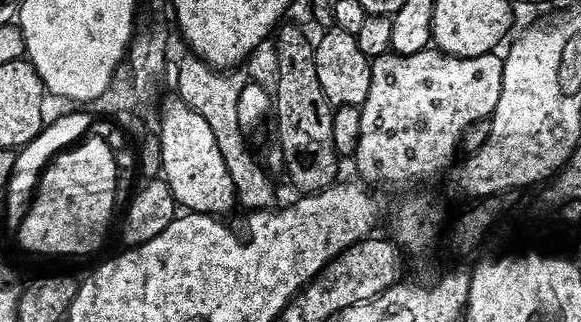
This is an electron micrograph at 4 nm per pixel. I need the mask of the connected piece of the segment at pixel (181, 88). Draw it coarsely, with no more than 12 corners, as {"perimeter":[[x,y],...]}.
{"perimeter":[[194,54],[175,93],[208,122],[236,202],[270,210],[275,189],[253,159],[237,114],[244,69],[222,71]]}

